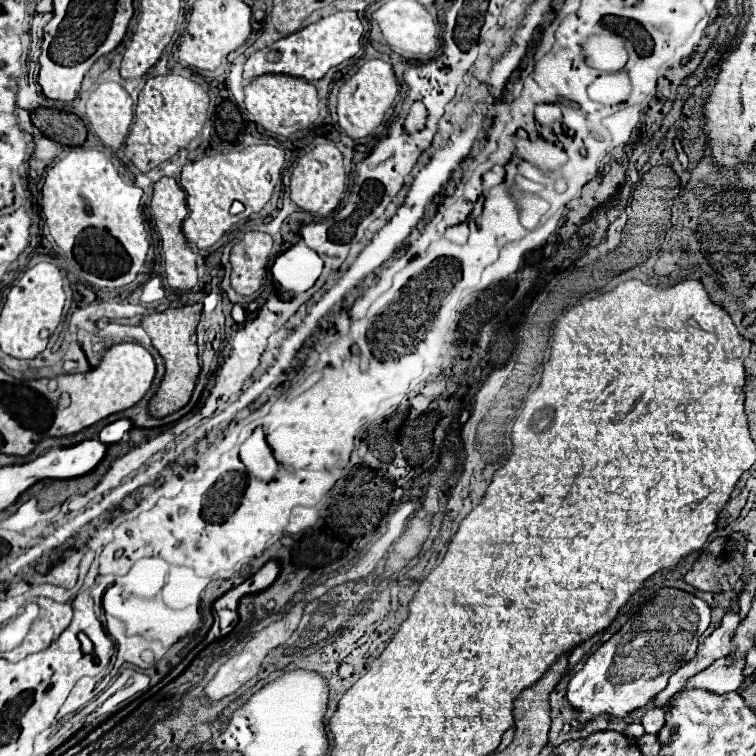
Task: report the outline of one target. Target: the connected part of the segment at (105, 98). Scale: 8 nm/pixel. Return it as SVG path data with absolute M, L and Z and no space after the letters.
M103 82L87 100L87 118L99 140L117 150L123 146L133 122L133 100L117 82Z

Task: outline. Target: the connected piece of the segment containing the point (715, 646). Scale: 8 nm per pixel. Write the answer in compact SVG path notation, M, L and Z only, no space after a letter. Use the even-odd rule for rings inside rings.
M727 612L727 614L723 616L721 626L719 626L715 632L711 632L711 634L699 644L695 658L689 660L689 662L685 662L685 664L671 676L667 688L665 688L663 692L659 692L659 696L655 696L655 706L663 706L675 692L679 692L679 690L685 686L685 682L687 682L691 676L695 676L697 672L705 670L707 666L711 666L717 658L735 654L737 648L735 648L735 644L731 644L731 638L733 638L733 634L735 634L739 622L741 622L739 614Z

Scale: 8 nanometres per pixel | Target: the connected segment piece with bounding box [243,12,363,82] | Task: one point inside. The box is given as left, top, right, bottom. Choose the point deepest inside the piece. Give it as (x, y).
(310, 53)

